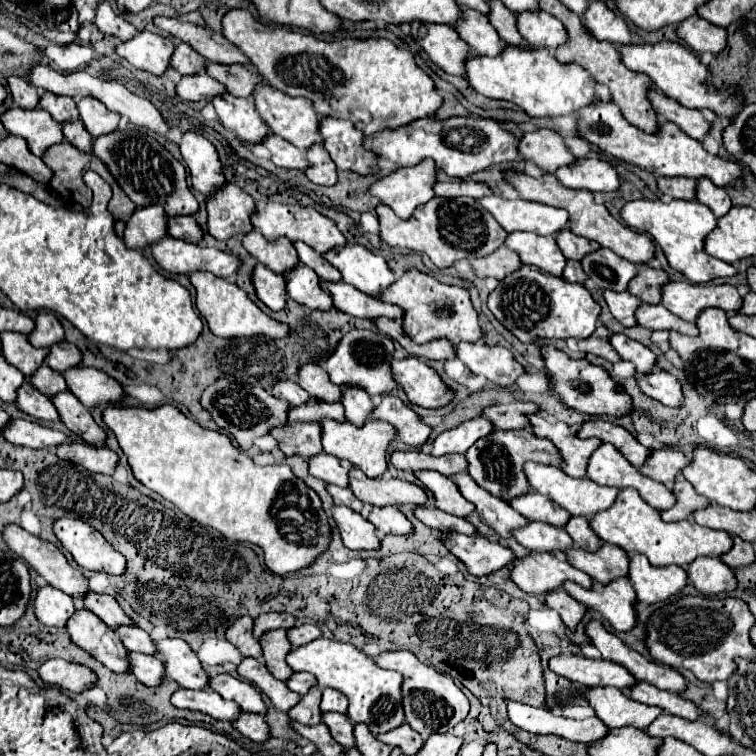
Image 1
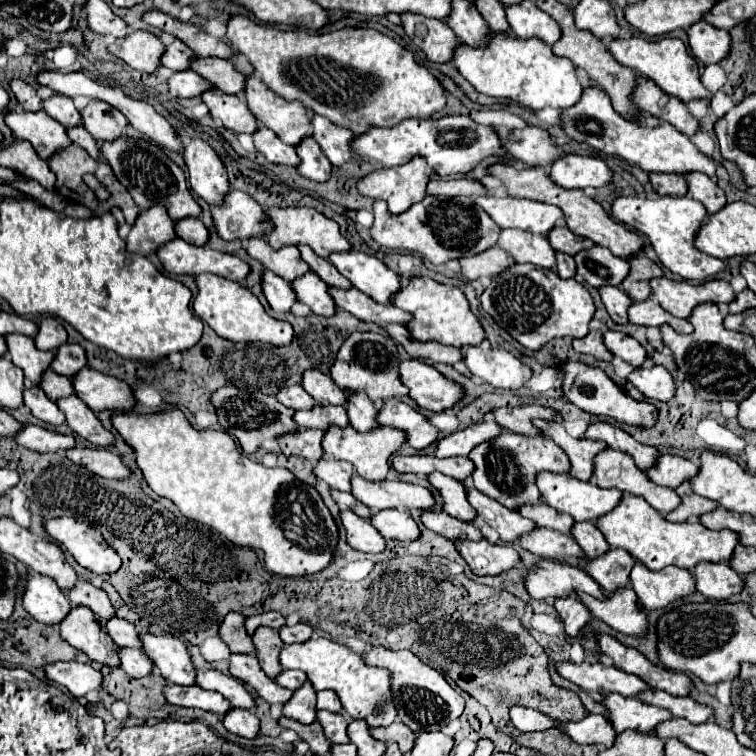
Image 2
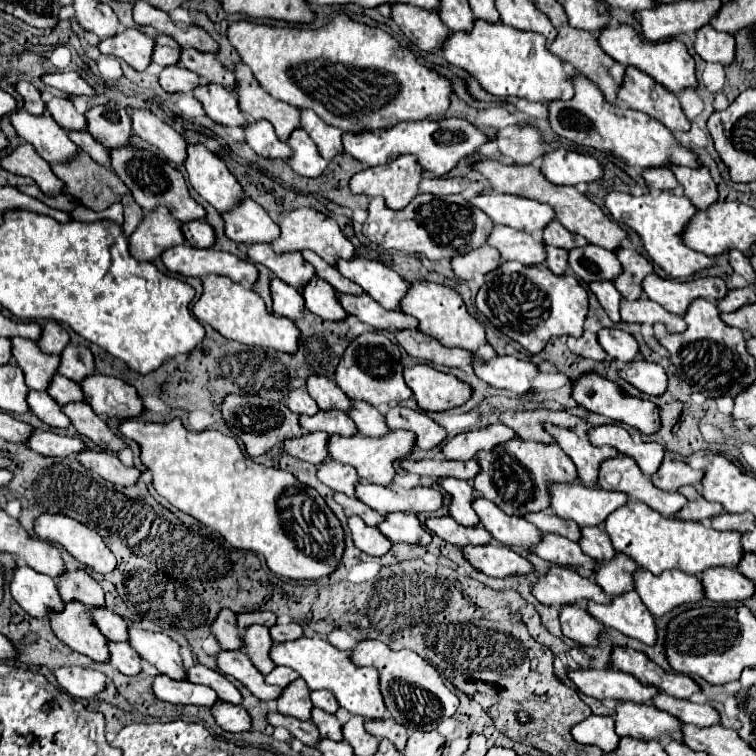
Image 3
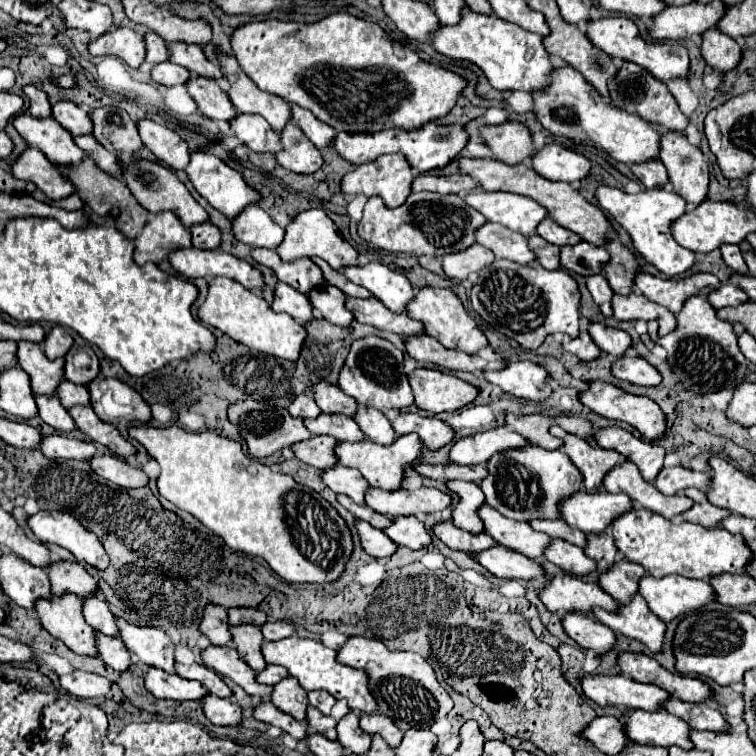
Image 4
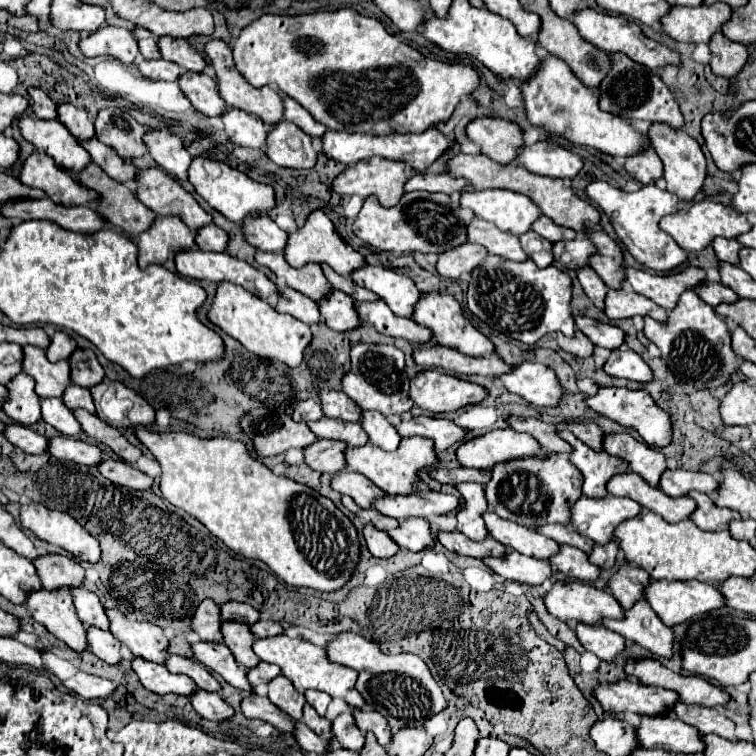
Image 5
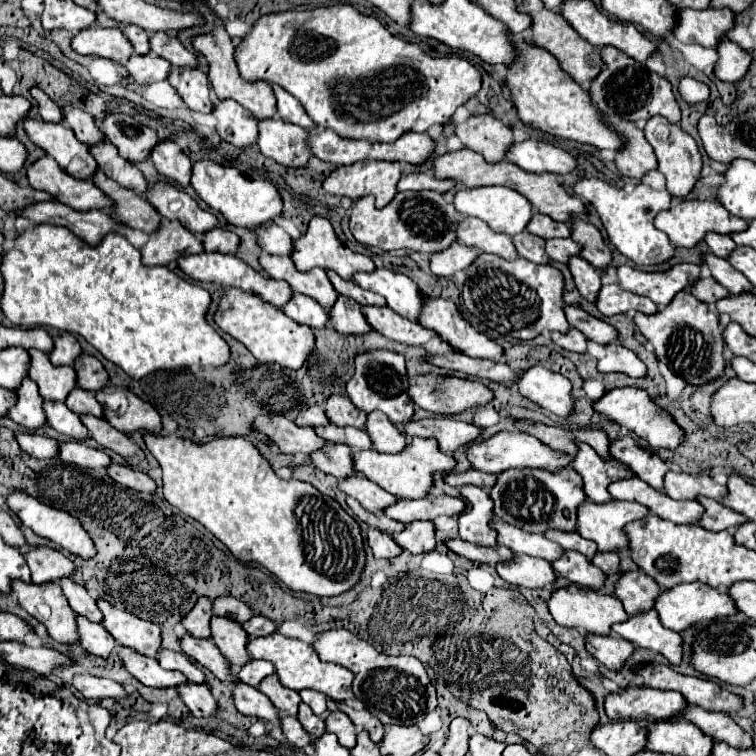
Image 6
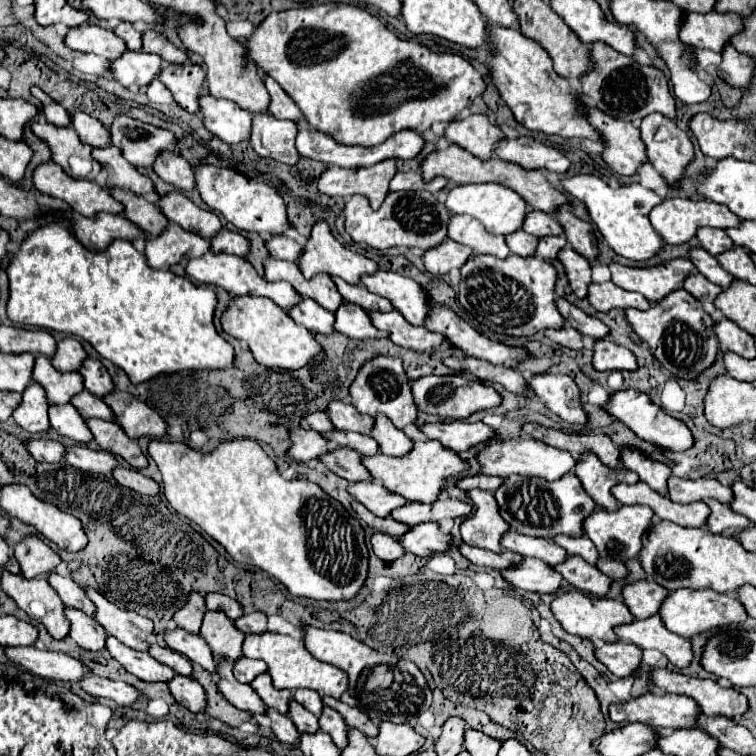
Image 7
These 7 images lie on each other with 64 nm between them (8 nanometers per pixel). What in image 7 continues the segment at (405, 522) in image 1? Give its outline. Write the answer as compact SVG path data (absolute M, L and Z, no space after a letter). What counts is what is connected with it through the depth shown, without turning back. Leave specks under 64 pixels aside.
M418 524L406 536L402 536L402 546L416 556L432 556L436 552L448 552L452 546L452 534L446 534L438 524Z

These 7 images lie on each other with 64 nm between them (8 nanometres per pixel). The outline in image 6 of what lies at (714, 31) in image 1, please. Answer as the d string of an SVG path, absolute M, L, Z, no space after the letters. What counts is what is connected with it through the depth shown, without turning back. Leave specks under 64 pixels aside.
M722 38L722 42L718 44L718 54L720 60L714 66L714 74L724 82L740 82L752 64L752 56L740 46L734 46L734 42L730 42L728 38Z

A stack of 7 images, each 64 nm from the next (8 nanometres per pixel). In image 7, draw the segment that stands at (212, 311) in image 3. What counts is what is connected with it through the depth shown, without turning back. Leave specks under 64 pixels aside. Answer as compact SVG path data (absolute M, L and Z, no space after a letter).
M264 296L232 298L228 310L222 316L222 328L226 334L244 340L250 346L256 362L268 368L298 370L322 354L322 346L314 340L314 336L306 328L298 326L276 302Z

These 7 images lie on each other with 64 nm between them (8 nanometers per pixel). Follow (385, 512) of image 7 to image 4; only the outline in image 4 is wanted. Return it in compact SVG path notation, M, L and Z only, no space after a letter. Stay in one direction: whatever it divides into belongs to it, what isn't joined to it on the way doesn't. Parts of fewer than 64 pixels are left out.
M338 464L338 466L330 468L330 470L324 470L322 480L330 490L334 490L336 494L350 496L356 504L364 504L366 490L370 488L368 480L358 470L346 468L342 464Z

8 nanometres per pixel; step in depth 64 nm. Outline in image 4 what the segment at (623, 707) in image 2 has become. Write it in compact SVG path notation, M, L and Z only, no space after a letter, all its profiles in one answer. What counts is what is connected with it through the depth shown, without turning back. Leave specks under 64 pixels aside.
M630 710L630 716L626 720L628 738L636 744L646 746L682 746L684 750L692 750L694 742L690 740L692 728L682 722L682 718L658 710L658 712L646 712L646 710Z

